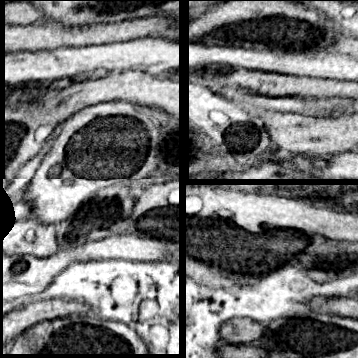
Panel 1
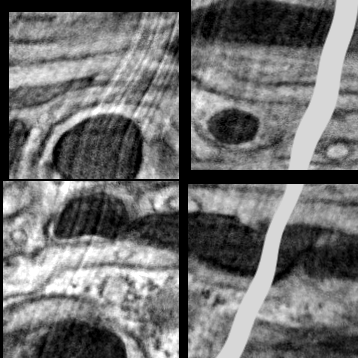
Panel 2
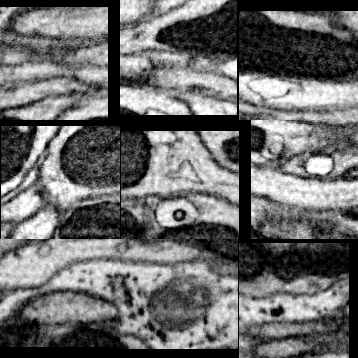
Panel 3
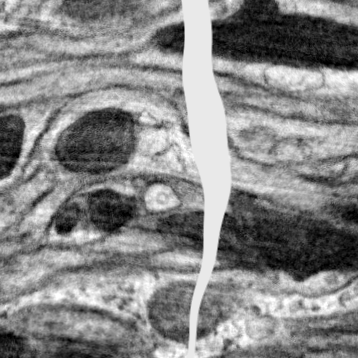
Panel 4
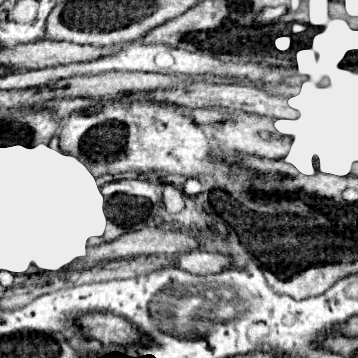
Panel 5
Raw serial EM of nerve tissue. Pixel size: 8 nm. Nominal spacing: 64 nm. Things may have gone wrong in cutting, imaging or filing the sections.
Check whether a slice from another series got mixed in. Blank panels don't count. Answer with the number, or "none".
none

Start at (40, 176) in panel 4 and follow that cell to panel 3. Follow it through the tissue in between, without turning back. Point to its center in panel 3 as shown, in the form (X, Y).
(22, 207)

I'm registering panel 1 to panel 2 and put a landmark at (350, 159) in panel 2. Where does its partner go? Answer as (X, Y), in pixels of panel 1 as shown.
(327, 172)

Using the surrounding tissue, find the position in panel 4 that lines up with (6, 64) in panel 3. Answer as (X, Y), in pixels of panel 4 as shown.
(9, 57)

